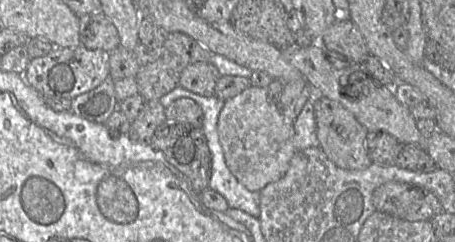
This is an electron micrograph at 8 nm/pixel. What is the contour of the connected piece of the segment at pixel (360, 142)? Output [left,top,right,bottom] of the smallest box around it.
[313,96,372,171]

